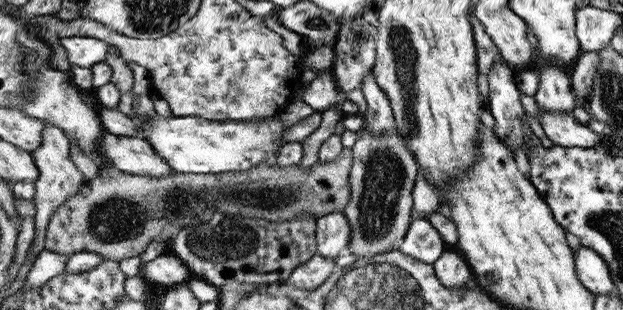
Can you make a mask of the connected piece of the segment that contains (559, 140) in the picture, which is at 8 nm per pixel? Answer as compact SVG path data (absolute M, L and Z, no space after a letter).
M539 106L540 116L537 117L545 134L552 140L553 144L561 146L579 146L591 148L600 143L601 136L591 130L587 124L577 121L572 112L547 112Z

